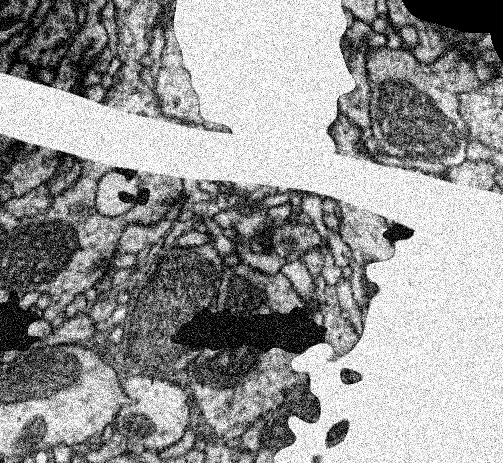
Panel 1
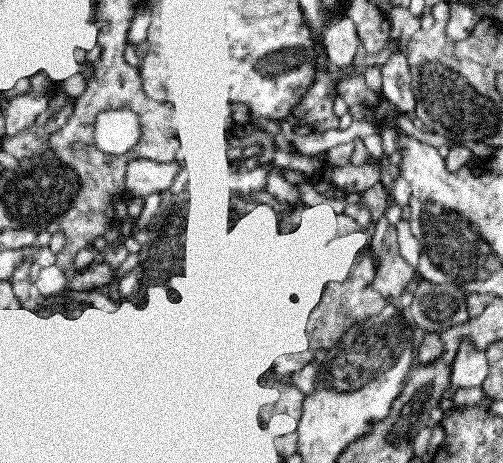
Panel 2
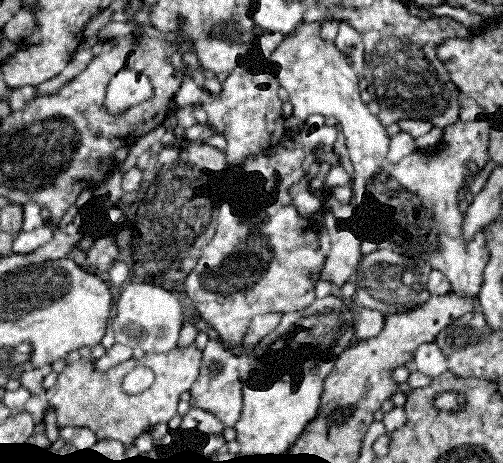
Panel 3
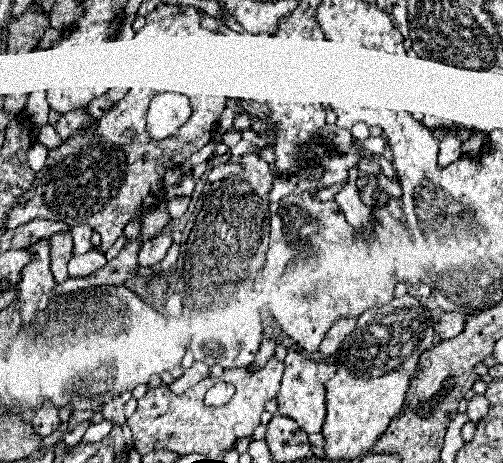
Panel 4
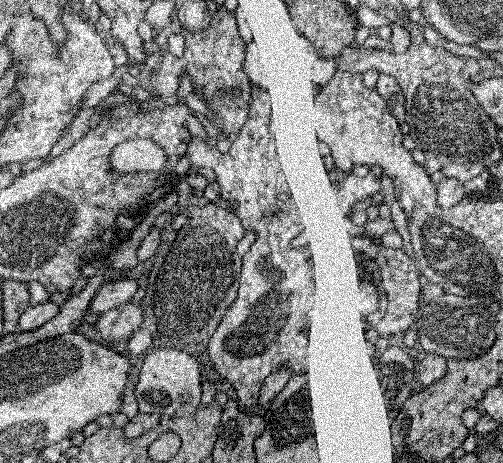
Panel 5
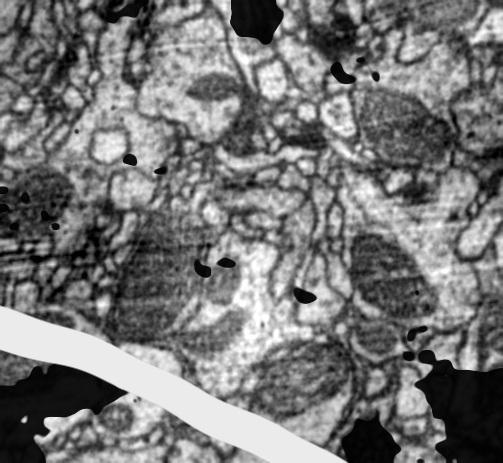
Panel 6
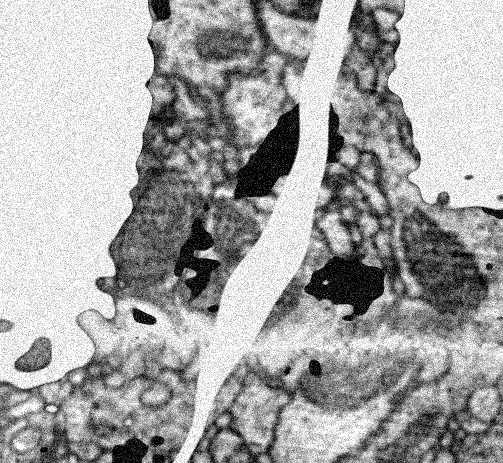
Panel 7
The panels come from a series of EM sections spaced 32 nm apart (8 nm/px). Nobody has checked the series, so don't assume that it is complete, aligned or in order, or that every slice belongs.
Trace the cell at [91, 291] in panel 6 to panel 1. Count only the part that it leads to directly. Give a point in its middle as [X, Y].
[80, 328]

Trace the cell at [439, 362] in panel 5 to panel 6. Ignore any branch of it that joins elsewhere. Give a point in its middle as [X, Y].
[376, 382]

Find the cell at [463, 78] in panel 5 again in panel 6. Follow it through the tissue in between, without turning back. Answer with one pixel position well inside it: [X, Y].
[404, 109]

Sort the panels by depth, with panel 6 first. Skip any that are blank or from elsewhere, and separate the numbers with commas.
6, 2, 1, 7, 4, 3, 5

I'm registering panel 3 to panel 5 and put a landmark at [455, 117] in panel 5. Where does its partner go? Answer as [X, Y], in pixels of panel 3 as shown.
[412, 72]

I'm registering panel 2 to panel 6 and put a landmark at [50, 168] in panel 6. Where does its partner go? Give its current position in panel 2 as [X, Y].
[55, 157]

